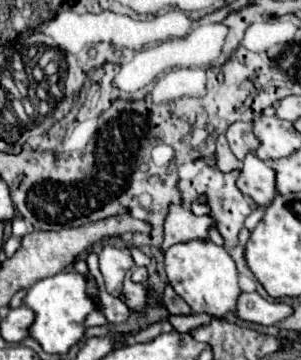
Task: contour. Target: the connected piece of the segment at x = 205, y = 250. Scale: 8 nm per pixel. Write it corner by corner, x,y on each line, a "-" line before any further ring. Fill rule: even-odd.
197,238
171,246
165,252
165,270
169,272
169,284
197,314
211,314
221,318
235,308
235,300
241,294
237,286
235,262
223,246
217,246
211,240

